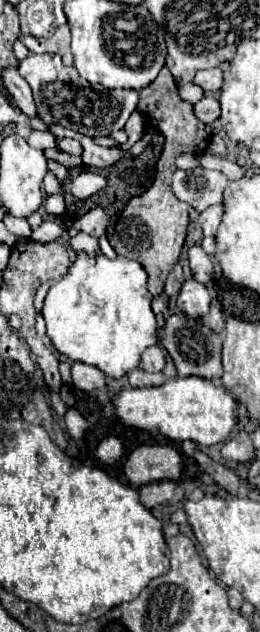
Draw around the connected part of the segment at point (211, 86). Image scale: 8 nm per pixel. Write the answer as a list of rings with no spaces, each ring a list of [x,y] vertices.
[[[221,68],[199,70],[193,82],[199,84],[207,94],[215,94],[215,92],[221,90],[221,84],[223,84],[223,72],[221,72]]]

